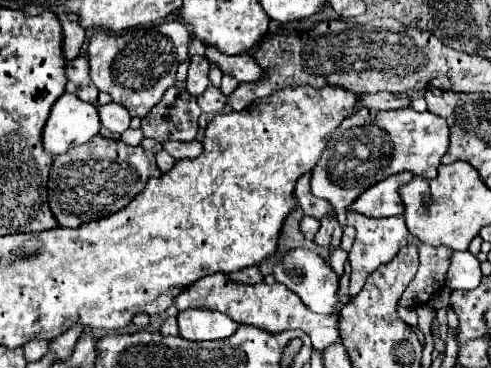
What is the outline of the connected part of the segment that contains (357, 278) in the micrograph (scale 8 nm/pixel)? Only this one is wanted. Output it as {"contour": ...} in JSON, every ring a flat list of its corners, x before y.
{"contour":[[348,213,348,225,356,227,356,241,352,245,352,251,348,255,348,261,352,265,352,273,350,273,350,299,354,299,360,289,364,287,366,279,370,273,374,273,380,265,390,263,396,253,400,251,400,247,404,245,422,245,414,235,410,235,410,231,406,229,404,217,396,215,396,217,384,217,384,219,374,219,374,217,366,217,360,213]]}

